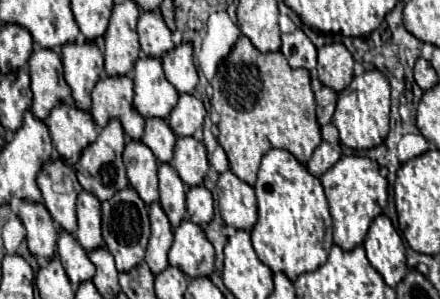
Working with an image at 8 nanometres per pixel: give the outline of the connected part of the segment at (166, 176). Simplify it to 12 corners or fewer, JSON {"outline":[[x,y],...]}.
{"outline":[[159,165],[161,207],[175,229],[185,219],[185,185]]}

